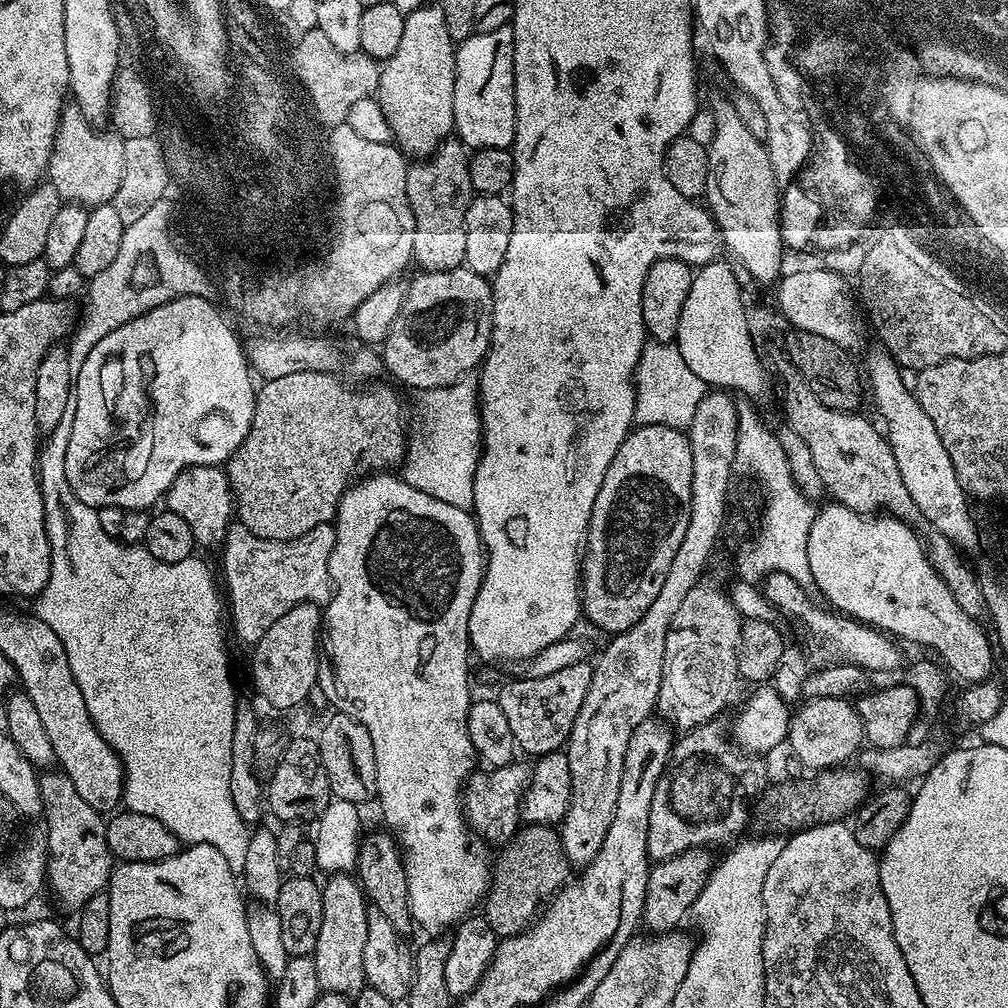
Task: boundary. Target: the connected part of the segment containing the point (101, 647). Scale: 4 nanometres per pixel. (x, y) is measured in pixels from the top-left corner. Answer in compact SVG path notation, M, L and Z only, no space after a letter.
M64 426L57 427L56 431L51 433L48 441L41 443L38 448L38 475L40 478L40 493L42 494L42 502L44 503L44 521L46 522L46 534L50 542L50 578L46 582L46 586L40 591L39 596L35 597L34 616L42 622L50 626L51 630L61 639L62 646L65 647L66 658L69 659L70 670L73 672L74 680L78 684L78 688L82 692L82 698L85 699L86 710L89 711L89 717L92 719L93 726L104 736L105 742L112 747L123 761L124 769L124 790L122 804L127 811L137 812L138 814L146 814L150 818L158 818L158 822L162 822L162 826L166 826L173 834L180 839L181 842L188 844L209 844L218 850L222 850L222 858L226 858L226 862L230 862L230 870L237 874L243 873L246 866L246 850L248 849L248 838L250 828L247 823L244 823L235 809L234 802L231 801L230 794L230 764L231 764L231 747L233 745L233 733L236 711L238 703L236 703L236 688L232 685L232 668L228 665L228 644L224 641L224 628L226 632L226 624L220 621L220 600L222 604L222 596L216 590L216 580L212 577L212 572L208 569L208 564L204 560L199 560L199 555L193 554L186 557L182 562L162 562L158 558L154 558L154 554L150 554L147 548L140 544L125 544L123 540L108 536L106 530L102 530L102 526L98 523L98 514L95 508L86 506L86 502L82 502L82 498L78 498L78 494L74 494L74 490L70 490L70 482L66 482L66 446L68 445L68 428Z

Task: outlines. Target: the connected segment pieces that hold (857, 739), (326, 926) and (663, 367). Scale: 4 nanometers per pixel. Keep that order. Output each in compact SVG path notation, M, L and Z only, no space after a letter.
M814 696L807 699L800 709L791 713L787 747L792 747L796 760L812 770L836 770L860 747L865 747L862 718L856 713L851 699L834 696Z
M332 874L326 880L322 884L322 930L318 930L314 953L318 982L324 992L352 998L366 987L362 953L366 946L366 914L370 905L355 875Z
M645 343L644 353L640 356L640 362L636 367L634 383L636 386L636 420L640 424L661 424L686 430L690 422L694 422L694 414L706 395L706 385L702 382L702 378L698 378L698 374L694 374L690 366L686 366L682 354L672 344Z

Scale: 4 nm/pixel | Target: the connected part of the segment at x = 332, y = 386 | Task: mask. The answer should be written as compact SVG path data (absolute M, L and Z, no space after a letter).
M295 372L285 374L282 378L264 380L256 389L256 405L254 406L254 418L250 422L250 430L246 438L234 450L234 454L226 461L226 471L228 473L228 485L232 491L232 502L234 505L235 519L246 530L250 530L258 538L267 540L282 540L293 542L299 536L304 536L307 532L315 530L319 524L331 525L336 519L336 512L340 508L342 494L348 489L350 481L353 479L352 471L359 466L360 460L369 460L376 470L392 470L401 463L406 451L406 428L404 432L404 404L400 401L400 396L392 388L383 388L378 384L373 389L351 388L348 384L343 384L339 375L331 372Z

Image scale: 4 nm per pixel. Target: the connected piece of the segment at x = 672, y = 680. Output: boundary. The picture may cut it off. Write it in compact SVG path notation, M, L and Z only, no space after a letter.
M697 586L682 598L682 606L678 606L678 614L670 624L666 634L666 658L664 673L658 690L655 711L665 721L671 722L677 729L691 730L699 724L709 723L728 704L732 696L732 687L740 676L738 652L740 650L740 625L742 617L732 604L731 595L720 588L704 588Z

